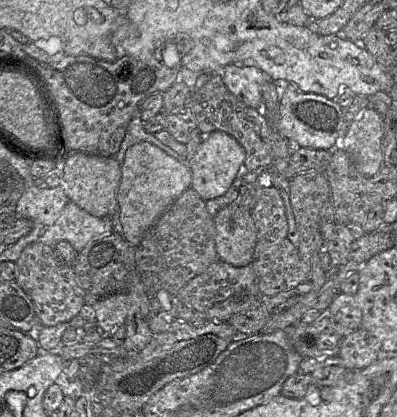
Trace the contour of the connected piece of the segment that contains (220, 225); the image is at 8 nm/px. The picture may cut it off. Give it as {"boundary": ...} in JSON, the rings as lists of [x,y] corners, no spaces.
{"boundary":[[[232,202],[214,217],[214,226],[219,259],[235,267],[250,265],[257,245],[257,229],[250,210]]]}

